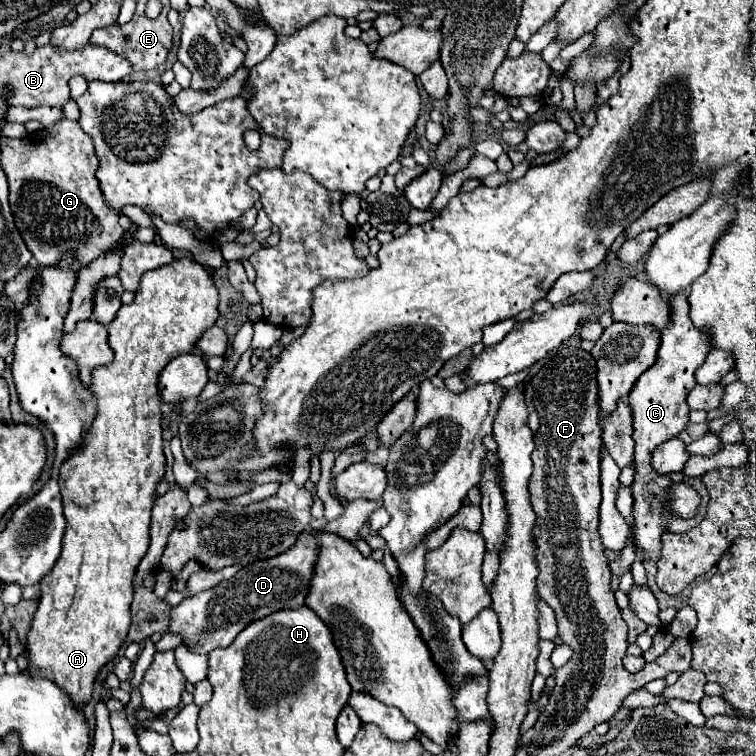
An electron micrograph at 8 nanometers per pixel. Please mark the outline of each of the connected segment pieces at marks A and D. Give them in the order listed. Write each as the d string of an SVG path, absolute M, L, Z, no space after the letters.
M176 259L166 267L158 267L152 271L146 271L142 281L140 281L140 289L136 293L136 299L132 305L122 305L120 311L116 313L114 321L108 325L108 345L114 351L114 361L102 367L96 367L92 371L92 383L90 383L90 391L96 397L96 417L88 429L88 433L82 439L82 445L78 449L72 451L72 455L62 463L60 467L60 491L62 491L62 507L64 507L64 519L66 519L66 531L64 531L64 539L62 539L62 553L54 565L54 569L44 575L44 579L40 581L42 587L42 595L38 601L38 609L32 617L32 625L26 637L26 661L28 661L28 671L30 675L40 675L50 679L52 683L56 683L66 695L70 695L74 707L84 707L86 703L90 703L92 699L92 691L94 691L94 681L98 671L118 653L118 649L122 647L122 643L126 641L128 629L130 629L130 605L134 599L134 589L132 589L132 579L136 575L136 567L140 563L140 559L146 555L148 545L150 545L150 511L154 507L154 501L158 499L156 495L156 483L160 483L160 479L164 477L164 467L166 467L166 457L164 457L164 441L162 441L162 395L158 389L158 377L160 371L180 353L192 353L196 347L196 341L204 335L206 329L210 329L218 319L218 291L214 287L212 277L208 275L208 271L190 259Z
M304 531L288 551L250 567L242 567L230 581L222 581L210 591L184 599L176 609L172 609L170 631L182 633L184 643L194 653L210 653L216 647L228 647L248 623L282 609L300 609L308 595L316 561L316 535L312 531Z

